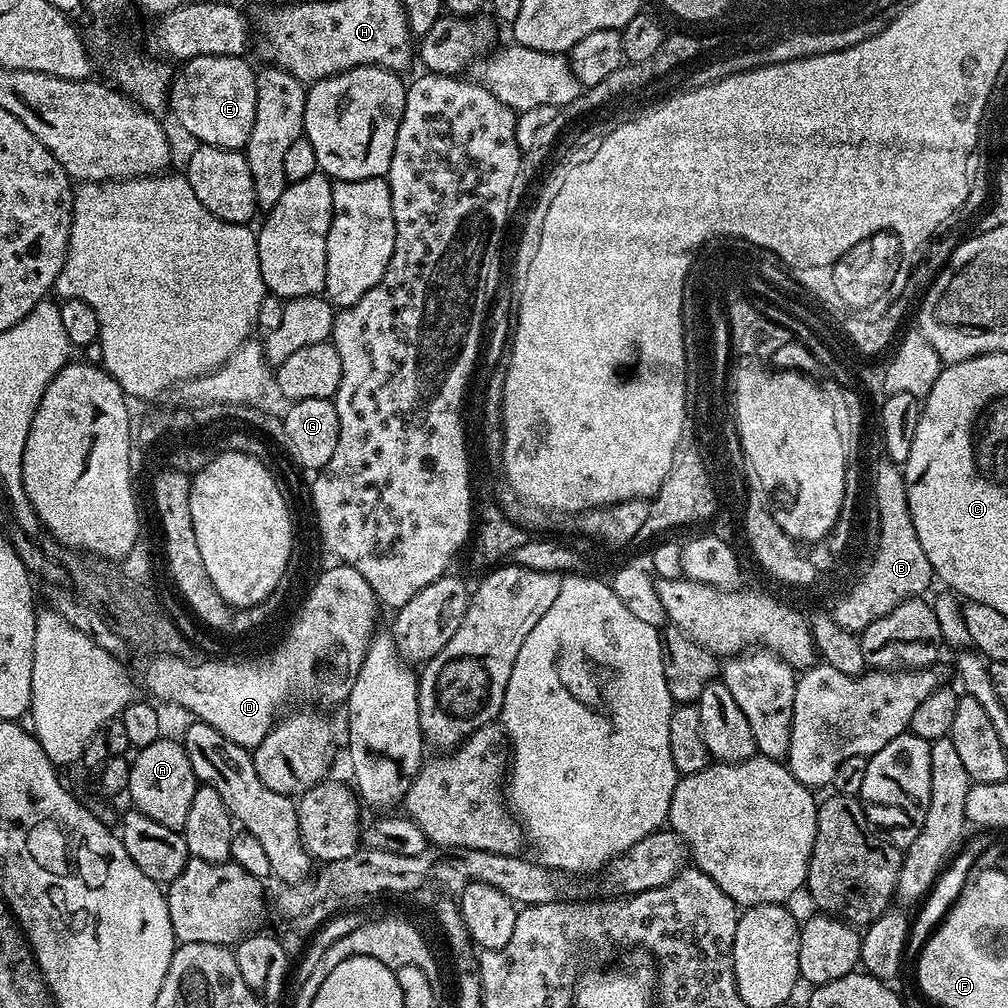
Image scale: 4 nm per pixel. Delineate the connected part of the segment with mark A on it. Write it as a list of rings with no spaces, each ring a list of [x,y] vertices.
[[[161,738],[150,742],[150,746],[139,749],[130,764],[130,778],[126,796],[132,799],[131,807],[146,814],[154,822],[167,828],[182,830],[186,826],[186,814],[190,811],[190,802],[198,781],[190,766],[183,743],[179,739]]]

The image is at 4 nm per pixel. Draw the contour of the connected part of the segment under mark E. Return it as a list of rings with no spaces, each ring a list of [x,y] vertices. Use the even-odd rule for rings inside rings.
[[[199,56],[193,60],[185,60],[179,65],[178,71],[173,75],[170,91],[168,93],[167,107],[172,108],[172,116],[189,132],[190,135],[196,139],[200,144],[213,144],[219,148],[235,148],[237,150],[243,149],[250,138],[250,130],[254,130],[254,110],[256,109],[256,73],[255,67],[251,68],[247,64],[247,59],[244,56]]]

